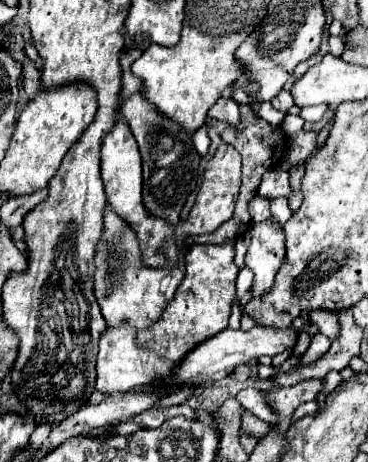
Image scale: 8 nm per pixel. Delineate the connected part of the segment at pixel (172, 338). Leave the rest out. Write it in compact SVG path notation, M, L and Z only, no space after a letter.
M234 243L190 245L186 253L186 275L154 325L148 329L136 329L128 323L118 327L108 325L100 335L96 389L100 393L126 393L152 383L156 377L168 377L190 349L226 329L236 299L238 271L234 263Z

